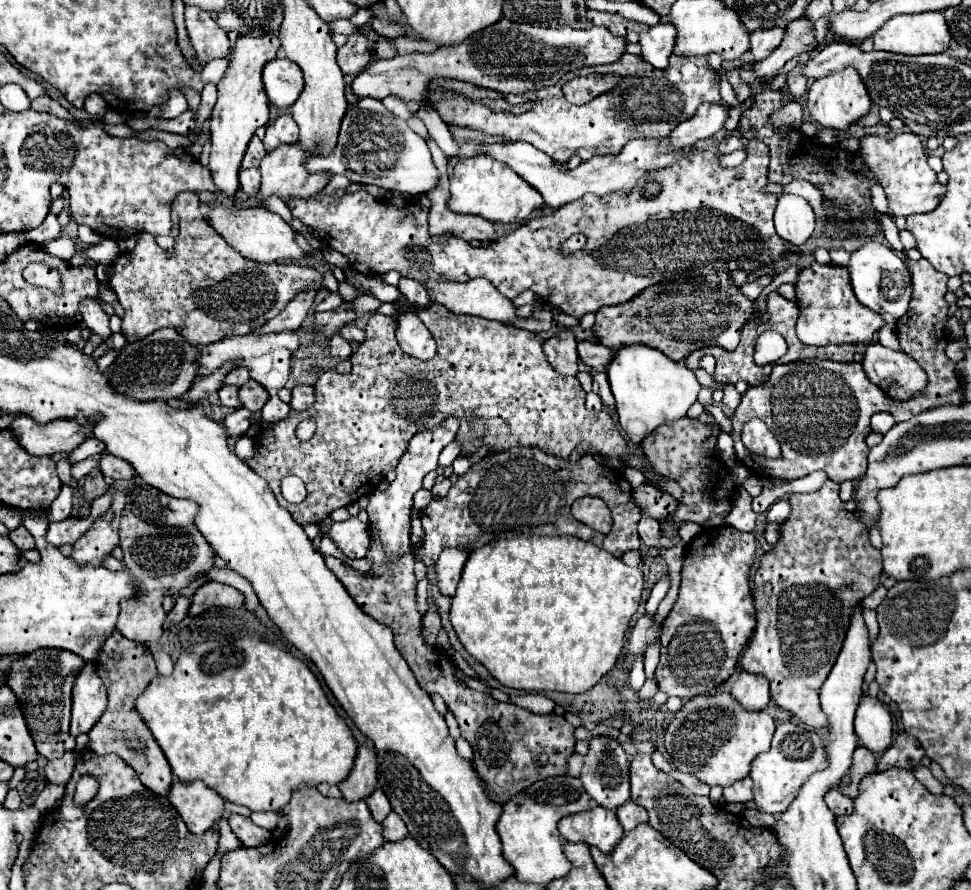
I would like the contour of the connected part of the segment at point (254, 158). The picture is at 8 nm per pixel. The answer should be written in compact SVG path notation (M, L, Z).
M253 136L251 142L249 142L249 146L247 146L247 152L245 152L245 158L243 158L241 168L259 168L259 162L263 160L265 154L267 152L263 148L263 142L257 136Z

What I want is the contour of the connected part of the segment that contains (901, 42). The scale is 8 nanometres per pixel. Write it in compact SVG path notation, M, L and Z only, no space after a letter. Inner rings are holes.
M923 12L923 14L901 14L887 20L881 30L873 36L875 50L887 50L895 54L941 54L949 48L951 34L943 12Z

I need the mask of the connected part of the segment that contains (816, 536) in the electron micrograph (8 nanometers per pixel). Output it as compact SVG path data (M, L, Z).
M827 480L817 494L791 494L789 502L791 514L781 524L779 542L771 554L761 558L761 566L753 578L757 628L739 662L743 670L765 674L771 680L771 700L777 706L793 712L811 728L827 728L827 716L819 704L819 688L839 656L851 608L881 584L881 552L871 546L865 524L855 514L843 510L837 482Z

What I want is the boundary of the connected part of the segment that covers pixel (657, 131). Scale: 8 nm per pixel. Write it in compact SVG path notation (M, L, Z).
M625 54L617 62L609 64L607 70L613 70L613 74L619 74L623 82L613 92L601 94L595 100L591 100L585 106L573 106L565 100L561 86L563 82L571 80L573 74L563 76L559 84L533 90L527 94L509 94L505 96L511 104L523 104L533 102L533 108L525 114L511 116L509 112L469 112L467 106L453 106L453 96L445 92L429 94L429 104L435 100L435 108L441 114L445 122L467 126L473 130L481 130L487 134L501 134L507 140L525 140L533 144L535 148L543 150L547 156L551 156L557 164L567 164L571 156L581 156L583 162L591 160L593 156L605 156L615 154L623 150L623 144L637 138L655 138L655 136L669 136L669 132L681 124L683 120L689 120L695 116L699 104L711 102L711 104L727 104L723 102L719 94L719 82L721 74L711 68L707 62L707 56L701 58L685 58L685 56L671 56L667 70L657 70L651 64L647 64L641 56Z

